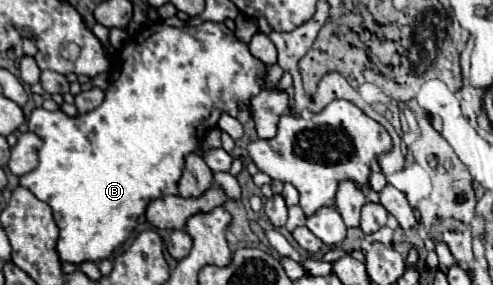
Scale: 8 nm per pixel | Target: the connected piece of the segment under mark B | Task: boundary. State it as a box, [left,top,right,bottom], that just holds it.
[20,22,266,266]

